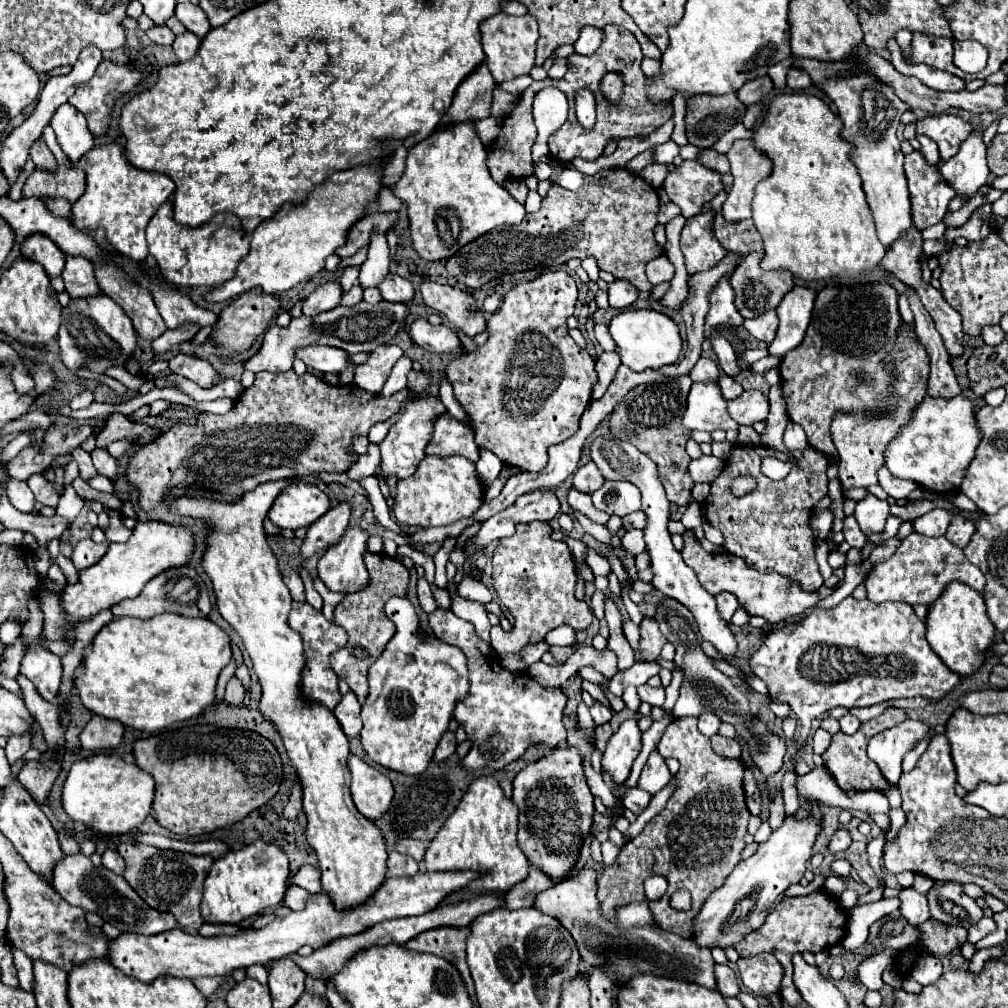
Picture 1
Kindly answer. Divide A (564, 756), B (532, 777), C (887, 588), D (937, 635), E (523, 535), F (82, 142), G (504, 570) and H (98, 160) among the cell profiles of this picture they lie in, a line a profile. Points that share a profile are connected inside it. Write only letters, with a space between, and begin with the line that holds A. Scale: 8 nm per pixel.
A B
C
D
E G
F
H

